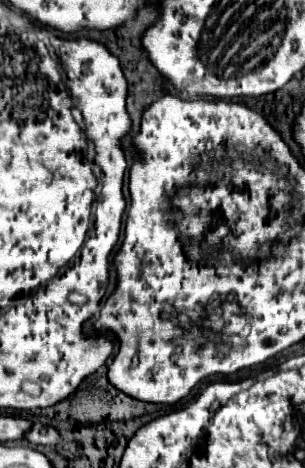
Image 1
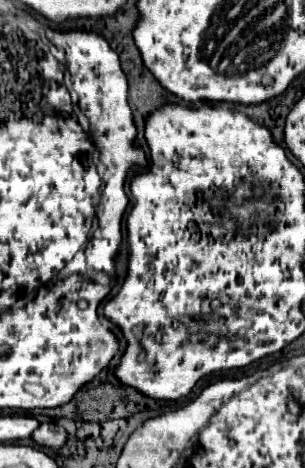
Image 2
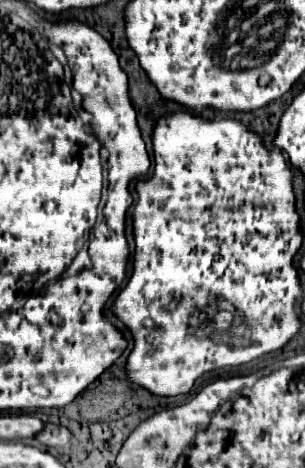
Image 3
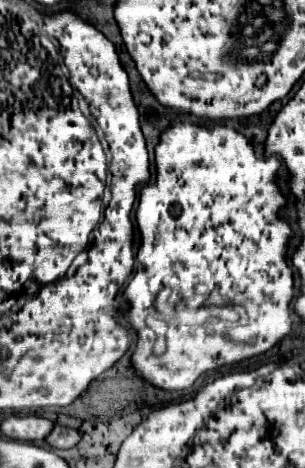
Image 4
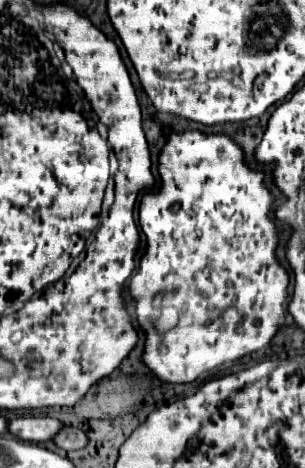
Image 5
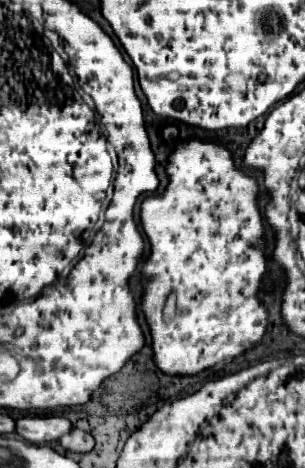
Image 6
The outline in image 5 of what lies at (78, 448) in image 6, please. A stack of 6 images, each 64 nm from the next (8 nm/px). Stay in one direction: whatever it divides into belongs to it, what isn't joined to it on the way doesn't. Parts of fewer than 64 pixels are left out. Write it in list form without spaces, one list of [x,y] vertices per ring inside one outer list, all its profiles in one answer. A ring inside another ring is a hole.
[[[62,426],[60,428],[60,432],[52,438],[54,440],[54,444],[58,446],[58,448],[62,448],[62,450],[80,450],[80,448],[84,448],[86,446],[86,442],[88,442],[88,438],[86,438],[86,434],[82,432],[82,430],[78,430],[78,428],[70,428],[70,426]]]

